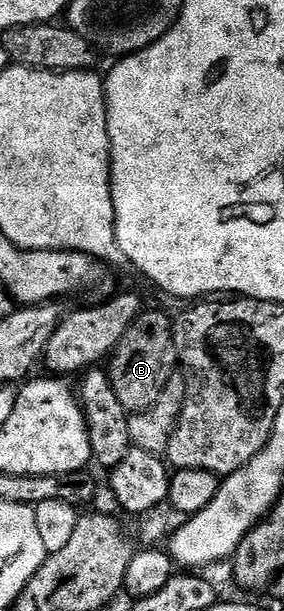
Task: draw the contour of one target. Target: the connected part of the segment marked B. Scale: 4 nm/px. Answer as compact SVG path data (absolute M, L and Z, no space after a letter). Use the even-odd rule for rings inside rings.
M143 309L108 359L111 386L128 415L144 412L160 400L160 392L164 392L170 379L175 377L179 362L171 315L166 315L162 310Z

